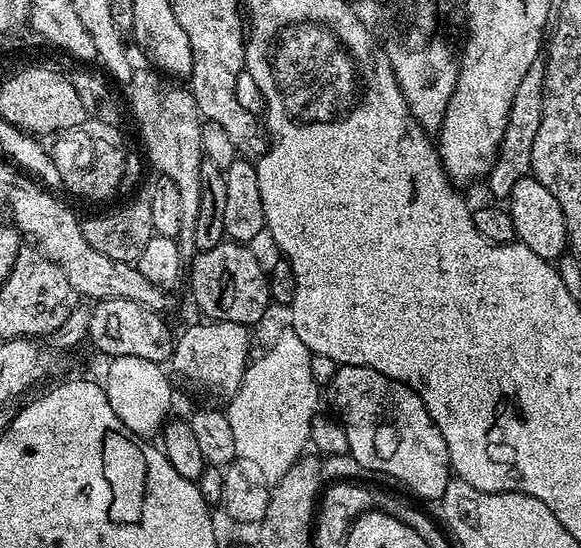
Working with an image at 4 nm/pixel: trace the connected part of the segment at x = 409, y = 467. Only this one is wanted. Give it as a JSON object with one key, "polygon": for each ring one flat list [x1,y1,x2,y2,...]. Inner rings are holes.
{"polygon":[[339,366,333,390,337,417,346,429,348,452,367,472,375,470,403,482,415,499,440,500,444,496,452,477,448,444,415,390,367,366]]}

